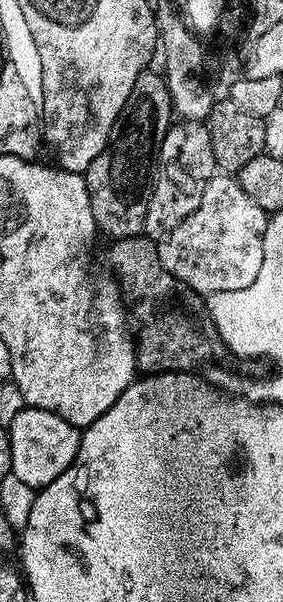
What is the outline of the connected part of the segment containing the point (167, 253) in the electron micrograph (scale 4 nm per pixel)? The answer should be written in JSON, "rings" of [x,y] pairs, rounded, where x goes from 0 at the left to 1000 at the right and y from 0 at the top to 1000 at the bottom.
{"rings":[[[756,292],[710,322],[703,346],[565,397],[562,432],[604,458],[710,492],[873,478],[915,458],[936,430],[943,354],[873,326],[823,292]]]}

